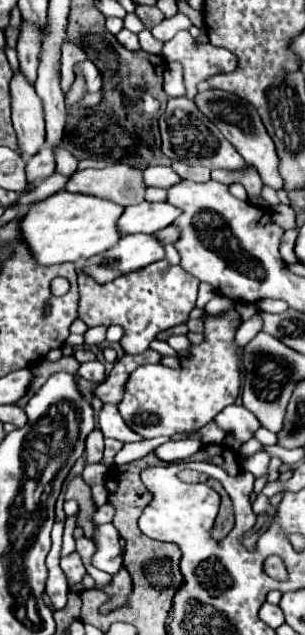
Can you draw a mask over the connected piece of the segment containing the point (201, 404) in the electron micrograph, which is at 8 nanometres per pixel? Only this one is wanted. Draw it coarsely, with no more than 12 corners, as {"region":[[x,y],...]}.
{"region":[[235,310],[207,316],[179,370],[129,376],[119,412],[141,438],[191,432],[241,386]]}

